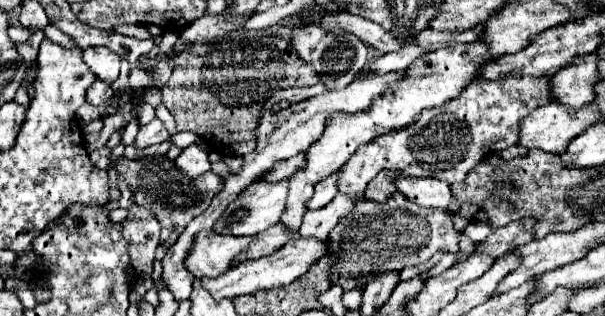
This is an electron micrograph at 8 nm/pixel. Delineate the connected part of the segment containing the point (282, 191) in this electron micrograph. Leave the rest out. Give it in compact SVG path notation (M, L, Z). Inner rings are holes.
M260 179L252 183L252 187L246 187L240 193L240 199L236 199L236 203L232 203L228 211L224 211L224 215L216 221L214 231L220 231L220 235L258 235L260 231L266 231L268 227L280 221L286 197L288 197L288 179L278 183L268 183Z

